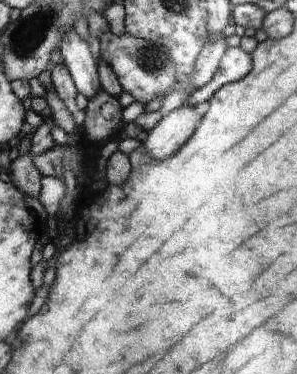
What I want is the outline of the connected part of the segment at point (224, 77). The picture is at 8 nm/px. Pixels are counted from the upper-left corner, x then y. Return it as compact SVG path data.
M227 47L227 52L223 54L213 78L205 86L189 94L184 105L196 107L201 102L209 100L221 86L247 76L251 69L252 55L247 54L241 47Z

